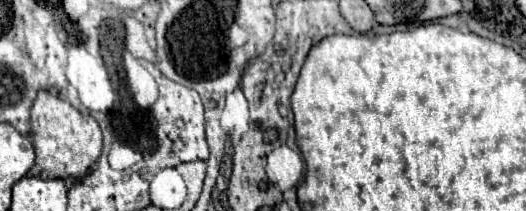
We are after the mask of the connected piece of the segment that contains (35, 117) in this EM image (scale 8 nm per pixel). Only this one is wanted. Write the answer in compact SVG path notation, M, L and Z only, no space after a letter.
M41 90L31 108L31 140L35 146L35 166L31 176L43 180L83 180L89 172L89 166L101 156L101 130L93 116L77 112L69 102L59 96Z

